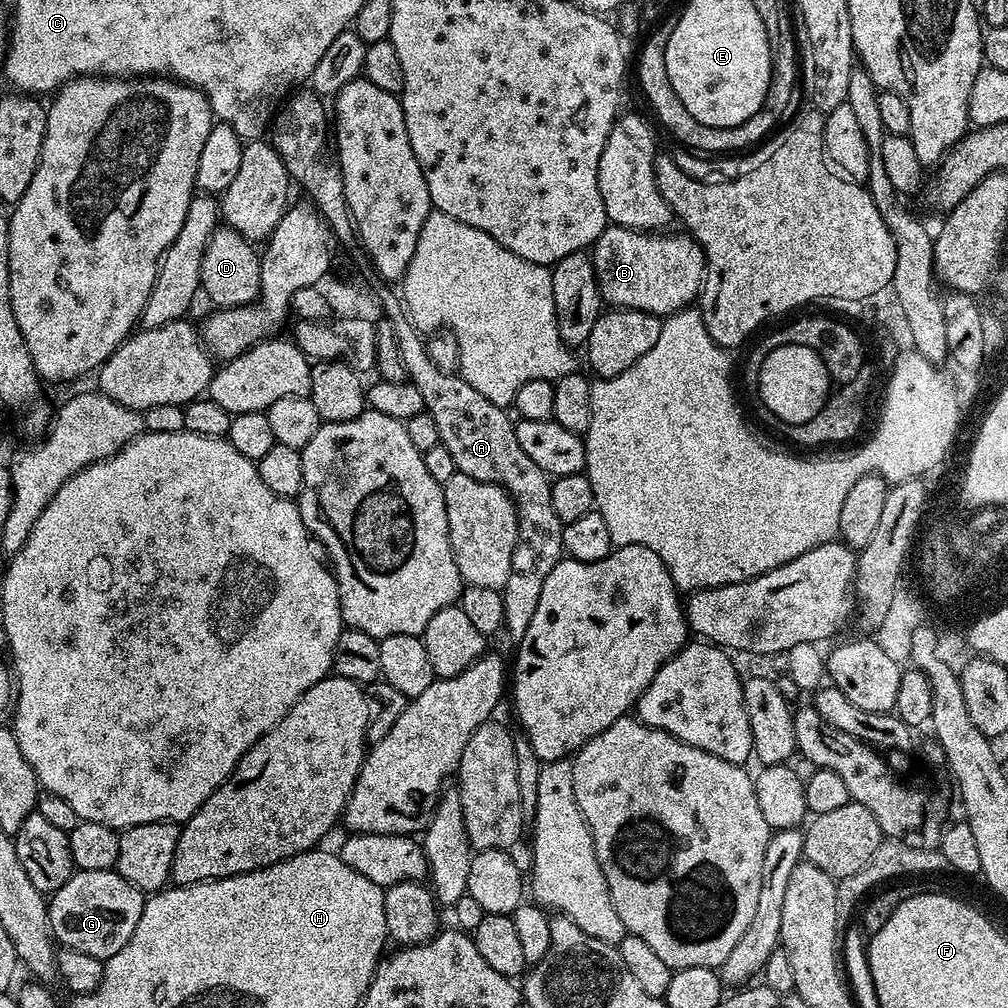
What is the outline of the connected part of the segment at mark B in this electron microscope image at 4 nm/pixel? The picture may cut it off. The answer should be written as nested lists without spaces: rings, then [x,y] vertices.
[[[617,224],[604,229],[590,249],[600,298],[605,305],[633,308],[667,318],[689,307],[702,291],[706,271],[704,251],[687,234],[667,236],[664,230],[635,232]]]

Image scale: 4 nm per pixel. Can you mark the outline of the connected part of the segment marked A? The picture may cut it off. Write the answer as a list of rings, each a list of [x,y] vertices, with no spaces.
[[[403,307],[391,309],[390,321],[407,381],[418,386],[424,399],[424,407],[438,426],[440,443],[446,446],[446,450],[450,450],[457,472],[470,478],[478,478],[478,482],[502,486],[514,502],[518,518],[518,538],[514,546],[514,558],[510,558],[510,578],[506,578],[506,586],[502,589],[503,631],[508,632],[512,642],[519,642],[526,634],[526,626],[530,626],[530,618],[534,618],[542,585],[550,570],[554,570],[554,566],[565,555],[562,542],[565,525],[558,514],[554,514],[554,502],[550,498],[552,480],[548,473],[543,472],[526,455],[526,450],[522,450],[513,417],[508,417],[509,413],[505,409],[490,402],[490,398],[482,398],[482,394],[478,394],[478,390],[474,390],[474,386],[470,386],[470,382],[466,382],[463,376],[455,371],[447,372],[432,361],[432,356],[424,345],[425,337],[408,319]]]

